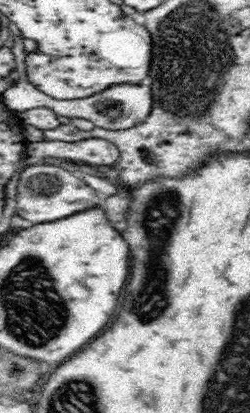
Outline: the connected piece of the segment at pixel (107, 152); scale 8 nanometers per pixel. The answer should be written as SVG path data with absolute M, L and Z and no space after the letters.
M98 137L72 142L43 140L28 142L25 164L22 167L40 164L39 160L46 155L93 166L112 166L118 160L120 151L114 143Z

